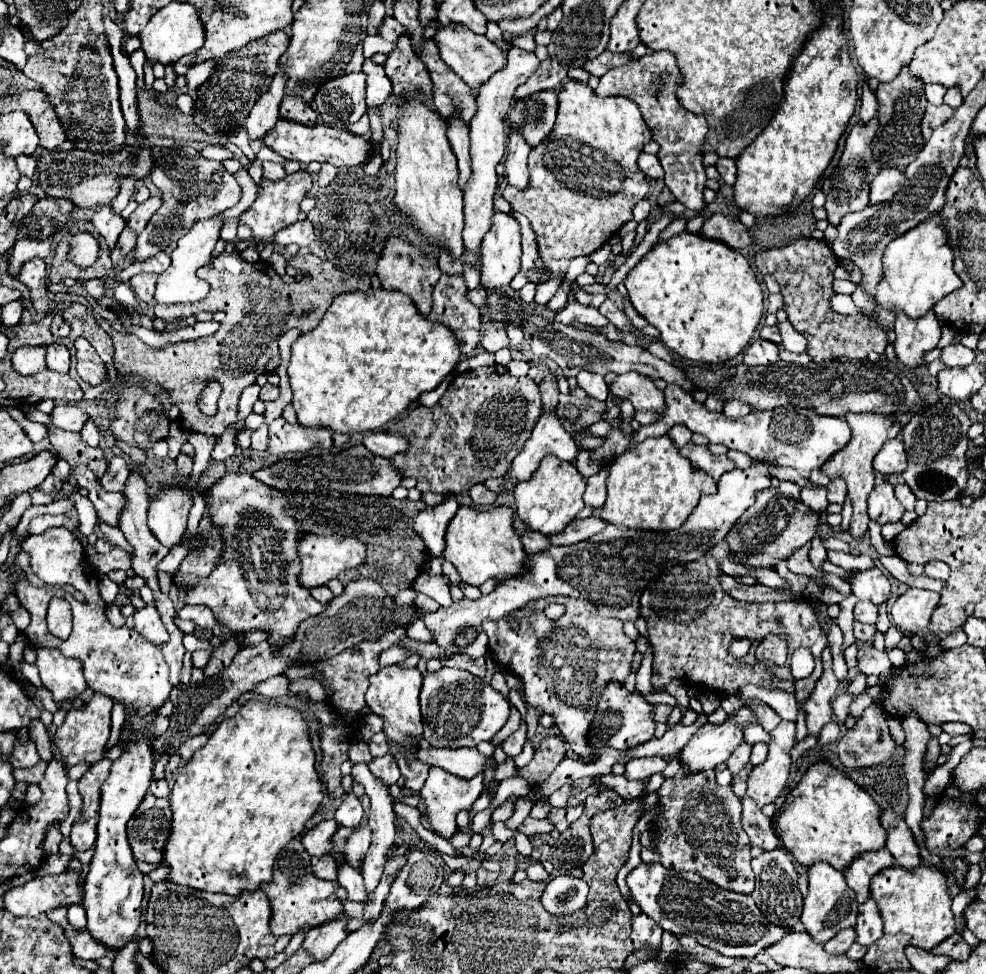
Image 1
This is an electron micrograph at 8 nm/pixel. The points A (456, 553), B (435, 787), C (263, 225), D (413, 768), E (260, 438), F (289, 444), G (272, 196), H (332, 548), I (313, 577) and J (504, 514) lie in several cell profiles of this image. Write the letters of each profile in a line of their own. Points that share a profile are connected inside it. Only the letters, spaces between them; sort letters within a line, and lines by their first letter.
A J
B
C G
D
E
F
H I

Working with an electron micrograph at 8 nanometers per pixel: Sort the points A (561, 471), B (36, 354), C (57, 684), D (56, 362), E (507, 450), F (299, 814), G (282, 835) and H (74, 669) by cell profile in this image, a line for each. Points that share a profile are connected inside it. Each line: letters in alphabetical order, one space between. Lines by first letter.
A
B
C H
D
E
F G

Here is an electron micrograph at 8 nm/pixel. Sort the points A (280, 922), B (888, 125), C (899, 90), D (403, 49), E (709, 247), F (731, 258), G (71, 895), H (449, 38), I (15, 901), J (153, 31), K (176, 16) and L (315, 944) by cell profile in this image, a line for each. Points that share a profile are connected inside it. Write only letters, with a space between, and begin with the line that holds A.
A
B C
D
E F
G I
H
J K
L

